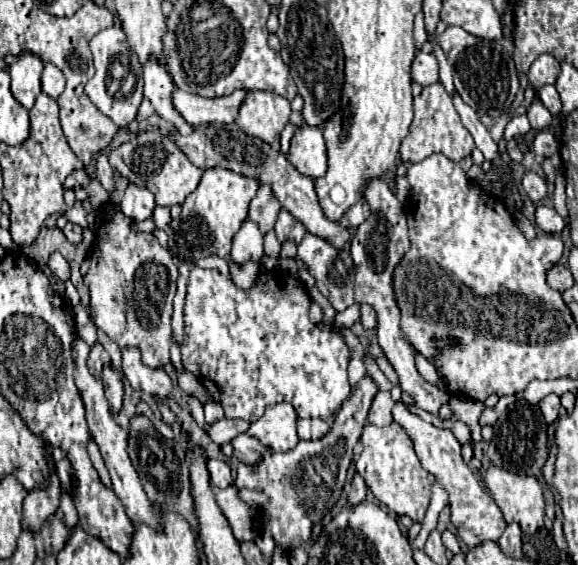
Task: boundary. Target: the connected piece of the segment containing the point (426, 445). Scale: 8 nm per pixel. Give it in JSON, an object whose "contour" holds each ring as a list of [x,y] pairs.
{"contour":[[[397,401],[393,407],[393,421],[399,423],[409,439],[415,445],[415,453],[421,461],[421,465],[437,477],[441,485],[449,491],[449,507],[451,507],[451,523],[457,527],[457,535],[467,543],[467,547],[475,547],[481,541],[499,541],[503,529],[505,529],[505,519],[499,507],[495,505],[493,497],[481,487],[477,477],[471,473],[467,463],[461,457],[461,445],[453,431],[449,429],[439,429],[427,421],[423,421],[419,415],[411,413],[403,401]]]}

